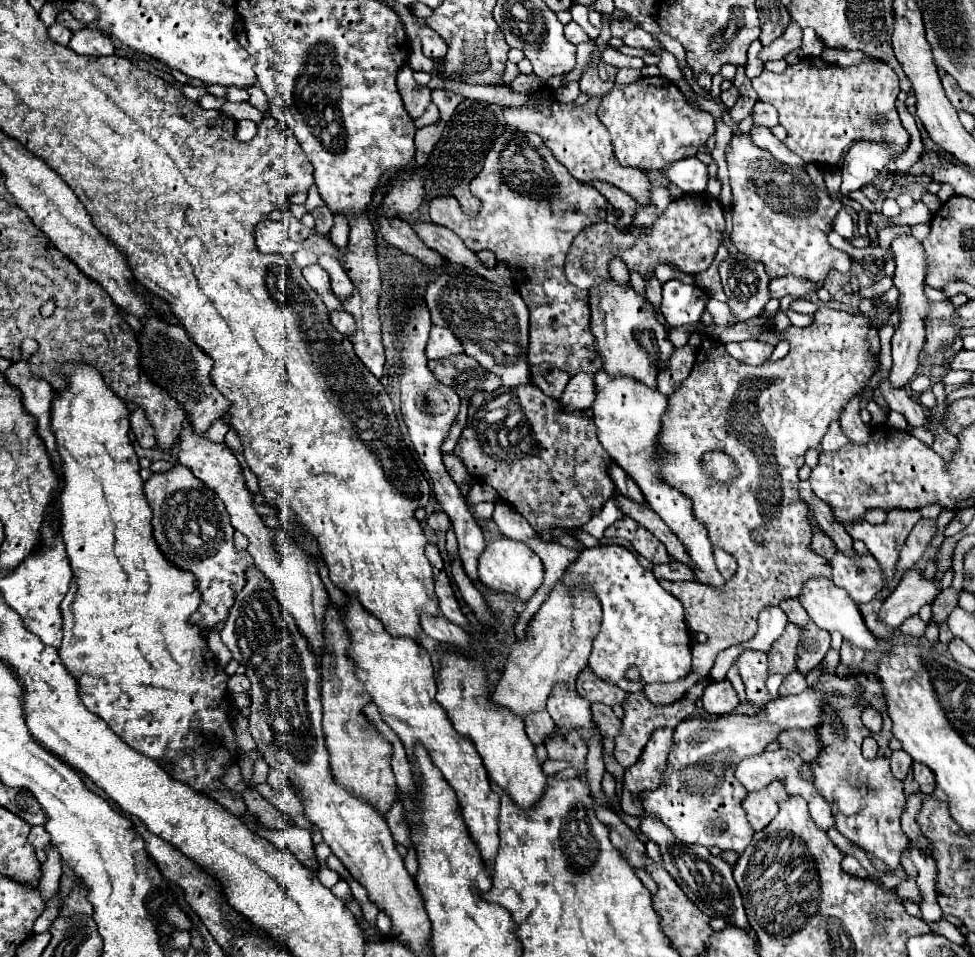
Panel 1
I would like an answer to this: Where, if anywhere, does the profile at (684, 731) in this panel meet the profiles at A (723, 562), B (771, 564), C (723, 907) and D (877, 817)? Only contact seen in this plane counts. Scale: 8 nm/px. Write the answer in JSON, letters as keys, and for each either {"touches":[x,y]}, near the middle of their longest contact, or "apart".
{"A":"apart","B":"apart","C":{"touches":[673,834]},"D":{"touches":[825,706]}}

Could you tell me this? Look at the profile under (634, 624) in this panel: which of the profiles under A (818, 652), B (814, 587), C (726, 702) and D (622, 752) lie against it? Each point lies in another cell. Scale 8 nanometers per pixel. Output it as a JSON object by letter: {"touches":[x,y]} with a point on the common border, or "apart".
{"A":"apart","B":"apart","C":"apart","D":{"touches":[634,692]}}

